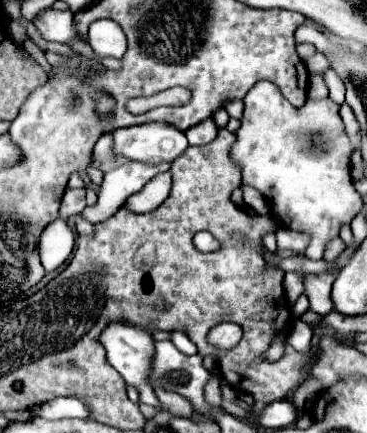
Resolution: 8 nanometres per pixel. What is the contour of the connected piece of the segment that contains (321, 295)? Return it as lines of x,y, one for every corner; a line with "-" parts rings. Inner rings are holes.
320,273
320,275
302,275
306,279
306,297
310,301
310,309
326,315
334,309
332,299
330,299
330,291
332,291
332,283
334,283
334,275
332,273

